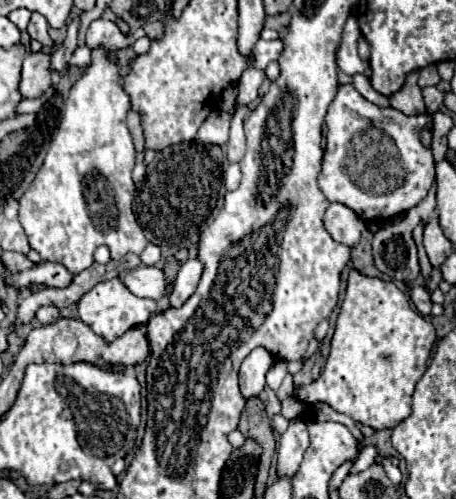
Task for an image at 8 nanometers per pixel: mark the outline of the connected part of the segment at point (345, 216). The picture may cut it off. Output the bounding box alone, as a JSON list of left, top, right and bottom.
[325,202,365,242]

